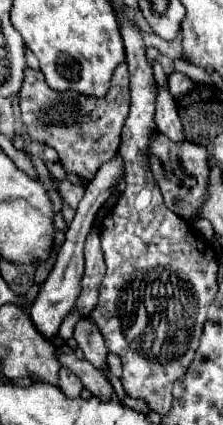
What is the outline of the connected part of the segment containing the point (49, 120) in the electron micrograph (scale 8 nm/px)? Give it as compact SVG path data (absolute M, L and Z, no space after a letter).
M121 62L115 68L111 88L107 96L95 98L73 90L53 90L47 86L41 72L31 68L25 70L25 80L19 90L19 108L23 126L33 142L47 144L57 150L61 166L67 172L75 172L85 180L93 180L97 170L117 156L121 142L121 128L129 112L129 72L127 64Z

